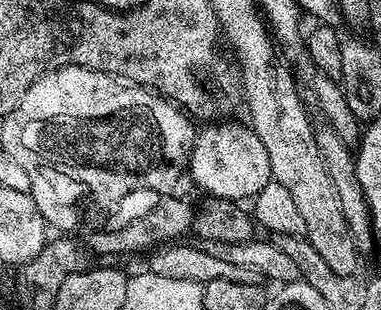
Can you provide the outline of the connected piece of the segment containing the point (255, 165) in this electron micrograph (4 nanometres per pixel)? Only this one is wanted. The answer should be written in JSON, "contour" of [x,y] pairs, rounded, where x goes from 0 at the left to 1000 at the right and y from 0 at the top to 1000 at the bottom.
{"contour":[[[567,403],[538,406],[546,413],[517,432],[514,458],[504,465],[504,497],[493,506],[491,561],[504,561],[507,584],[538,616],[538,632],[601,648],[669,645],[672,626],[698,594],[717,587],[698,468],[677,455],[659,406],[556,406]]]}

